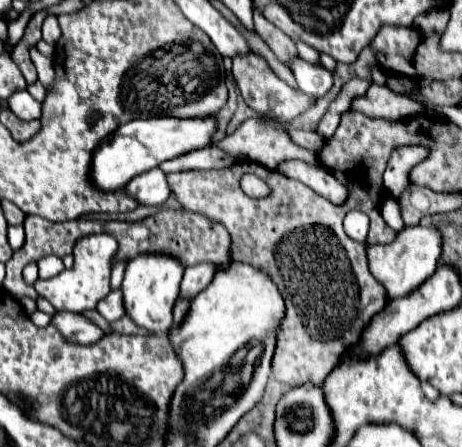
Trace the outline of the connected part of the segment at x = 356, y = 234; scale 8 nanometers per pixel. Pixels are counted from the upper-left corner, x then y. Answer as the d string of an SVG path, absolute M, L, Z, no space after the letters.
M358 210L350 211L346 214L343 221L343 227L346 234L360 242L365 242L369 230L369 217Z

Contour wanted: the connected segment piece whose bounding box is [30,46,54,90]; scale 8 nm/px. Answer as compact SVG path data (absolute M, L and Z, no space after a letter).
M36 46L30 48L30 58L38 70L38 80L44 84L44 88L48 90L52 86L52 80L54 80L54 68L52 68L52 62L40 54L40 50Z

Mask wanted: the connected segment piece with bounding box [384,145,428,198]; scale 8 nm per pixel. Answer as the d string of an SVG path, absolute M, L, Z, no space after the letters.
M400 146L392 152L388 160L388 168L384 172L384 186L398 198L402 190L410 184L410 170L413 166L422 162L426 158L426 148L424 146Z

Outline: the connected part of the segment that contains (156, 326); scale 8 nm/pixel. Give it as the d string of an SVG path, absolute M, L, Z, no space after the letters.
M132 258L126 264L120 290L124 296L124 310L136 326L146 328L152 334L164 334L170 330L182 274L184 270L174 262L174 258Z

